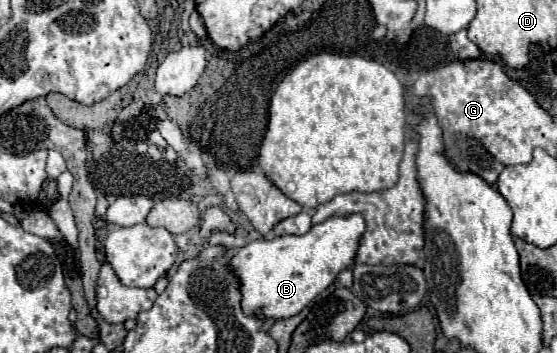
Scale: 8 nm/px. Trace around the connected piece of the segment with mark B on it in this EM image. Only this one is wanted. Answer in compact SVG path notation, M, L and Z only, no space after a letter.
M361 215L329 217L327 221L313 225L305 235L259 239L239 247L229 261L229 269L239 279L243 313L255 315L255 311L261 311L265 319L275 321L297 315L335 281L339 271L355 263L363 231L365 221Z

